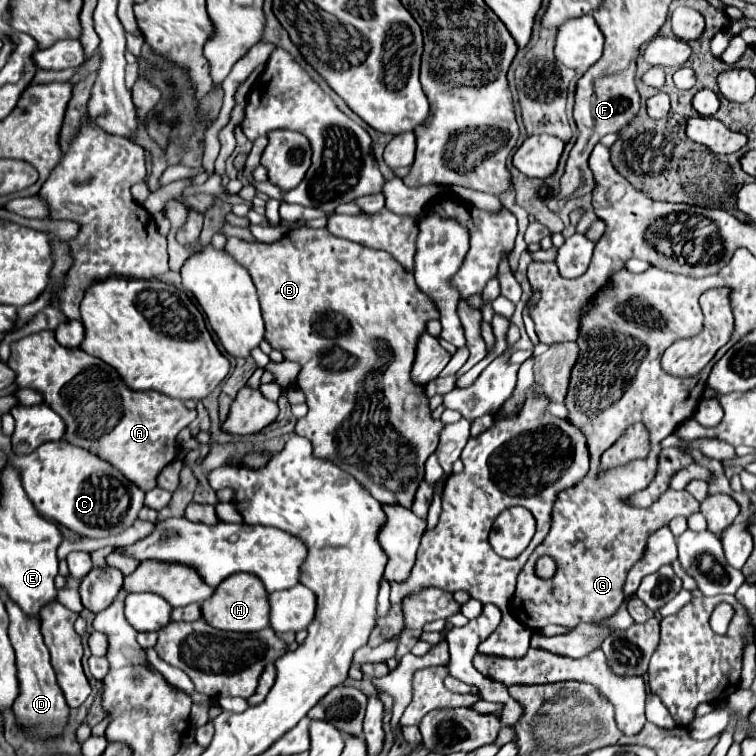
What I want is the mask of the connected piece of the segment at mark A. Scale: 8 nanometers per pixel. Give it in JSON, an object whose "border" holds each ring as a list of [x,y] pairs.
{"border":[[[39,331],[27,335],[15,343],[11,343],[11,355],[7,365],[17,373],[15,383],[19,387],[29,387],[43,393],[45,403],[65,421],[65,441],[85,447],[95,455],[109,461],[115,469],[119,469],[129,481],[141,485],[143,491],[149,491],[157,485],[157,475],[165,465],[169,465],[177,457],[177,435],[185,429],[195,417],[197,411],[191,411],[183,405],[183,401],[171,399],[157,391],[131,391],[117,371],[103,363],[101,359],[87,355],[81,349],[65,349],[57,345],[53,331]]]}

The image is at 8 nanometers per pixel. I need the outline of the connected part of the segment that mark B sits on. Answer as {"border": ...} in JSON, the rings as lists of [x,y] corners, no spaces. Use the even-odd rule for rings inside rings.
{"border":[[[311,227],[293,229],[283,239],[279,239],[277,243],[247,243],[247,241],[229,237],[225,251],[231,253],[251,273],[251,277],[255,281],[259,301],[261,301],[261,315],[265,321],[265,337],[269,339],[269,343],[275,349],[283,351],[285,359],[297,361],[301,365],[301,373],[297,377],[297,387],[305,393],[305,403],[309,407],[309,413],[297,421],[295,433],[301,437],[307,437],[313,443],[313,455],[315,457],[329,459],[337,467],[341,467],[349,475],[353,475],[381,505],[395,505],[397,503],[403,507],[411,507],[415,491],[425,477],[425,461],[437,449],[439,435],[445,427],[445,423],[441,419],[431,417],[425,387],[413,383],[409,377],[409,369],[411,369],[413,359],[415,359],[415,343],[417,343],[419,335],[425,333],[425,323],[431,317],[439,319],[439,313],[437,313],[433,301],[417,289],[413,275],[407,273],[389,253],[361,247],[359,243],[353,243],[347,239],[339,239],[339,237],[331,235],[327,229],[311,229]]]}

